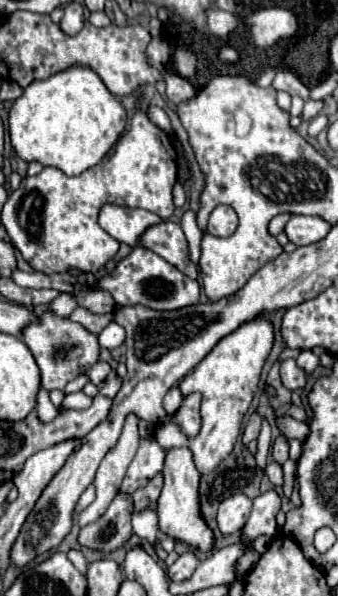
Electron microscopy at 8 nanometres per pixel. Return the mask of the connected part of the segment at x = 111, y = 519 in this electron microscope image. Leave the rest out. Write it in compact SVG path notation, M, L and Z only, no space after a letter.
M117 493L109 509L95 523L79 531L77 543L99 553L111 553L121 549L125 543L129 543L133 535L129 507L129 495Z

